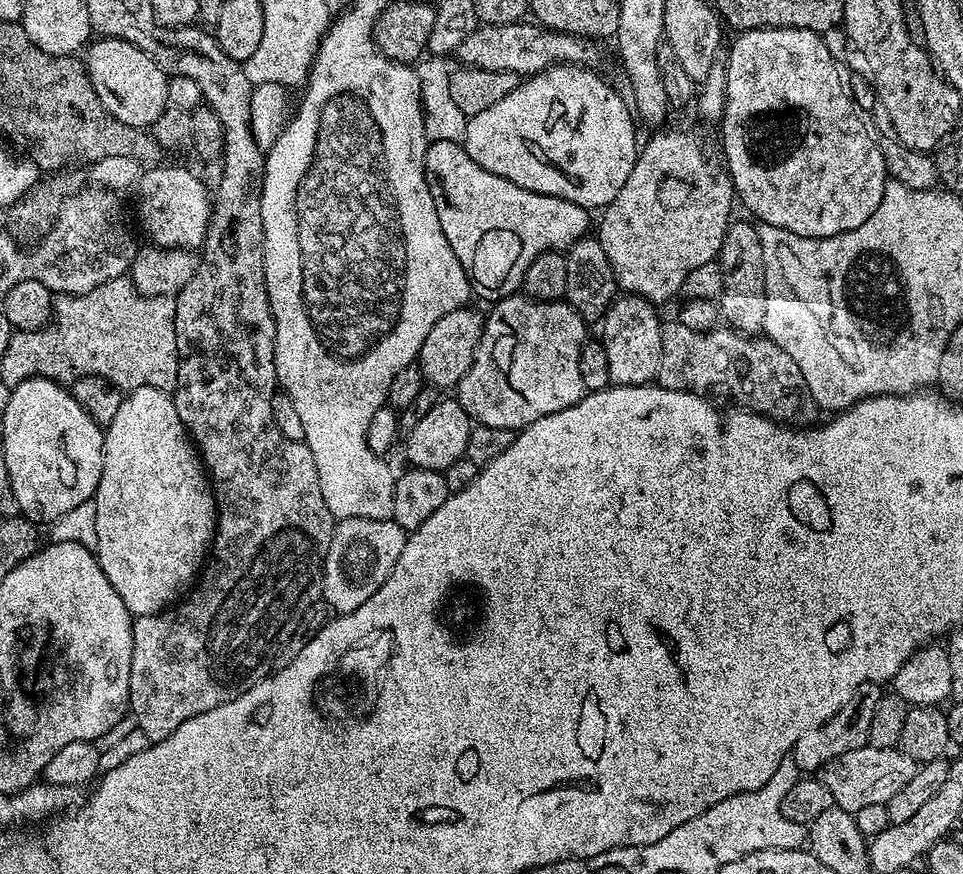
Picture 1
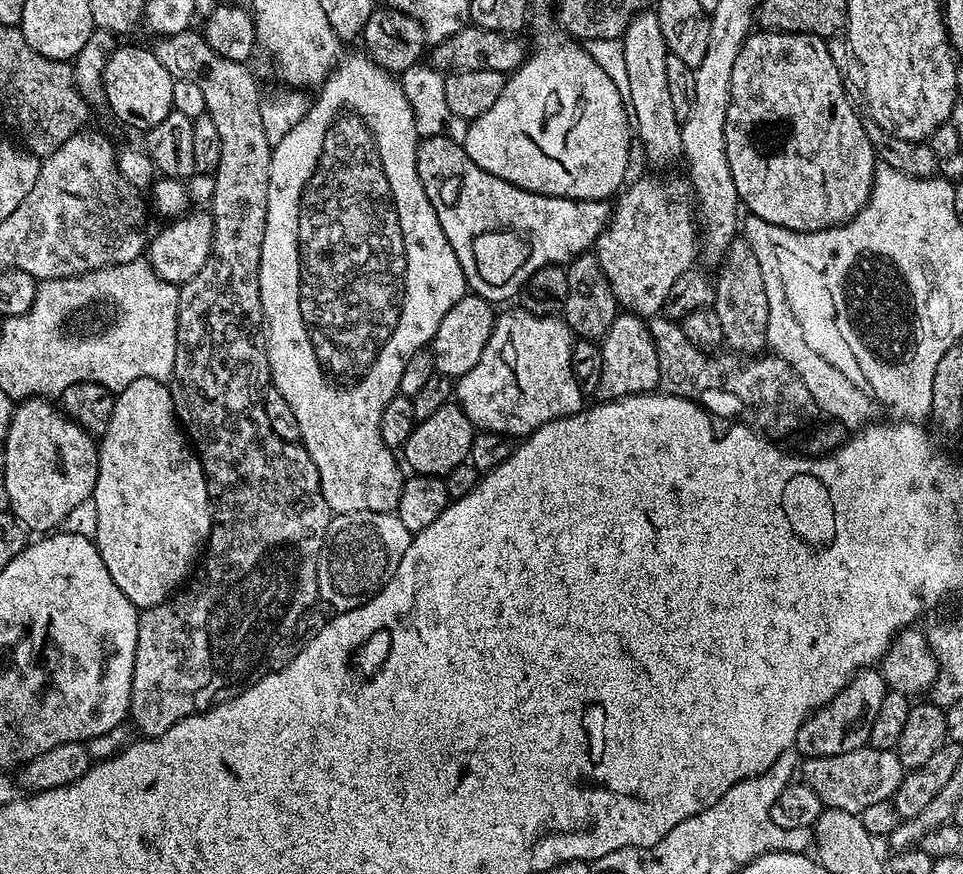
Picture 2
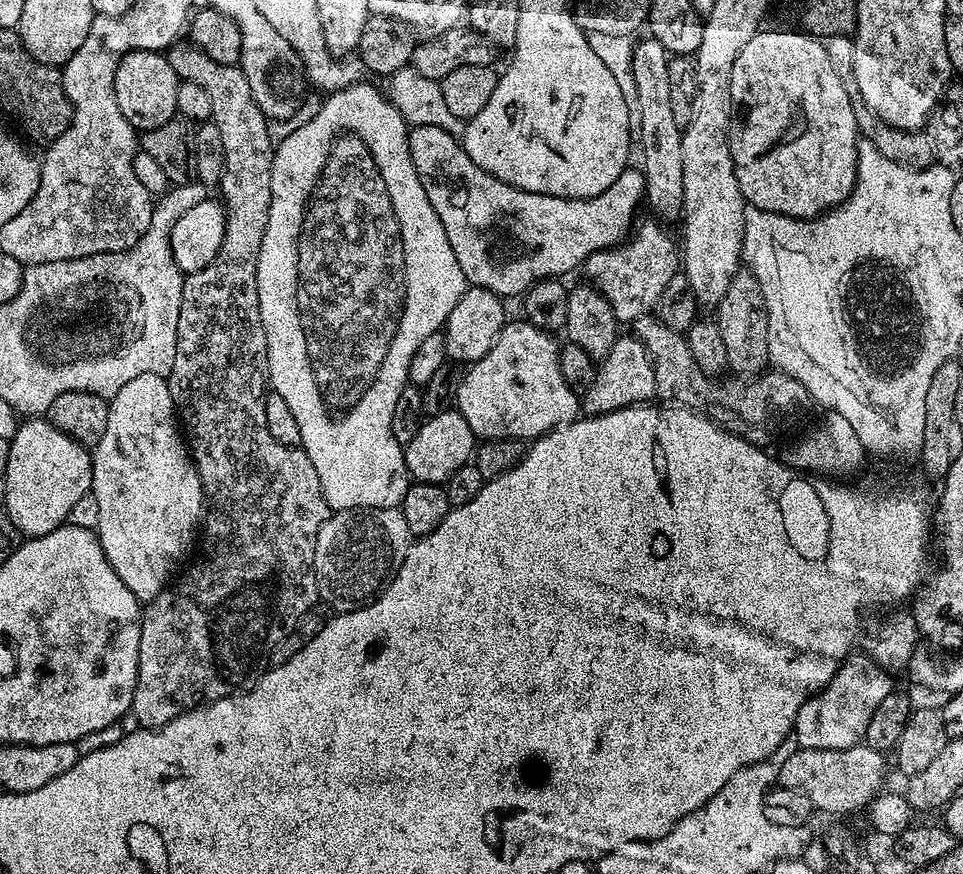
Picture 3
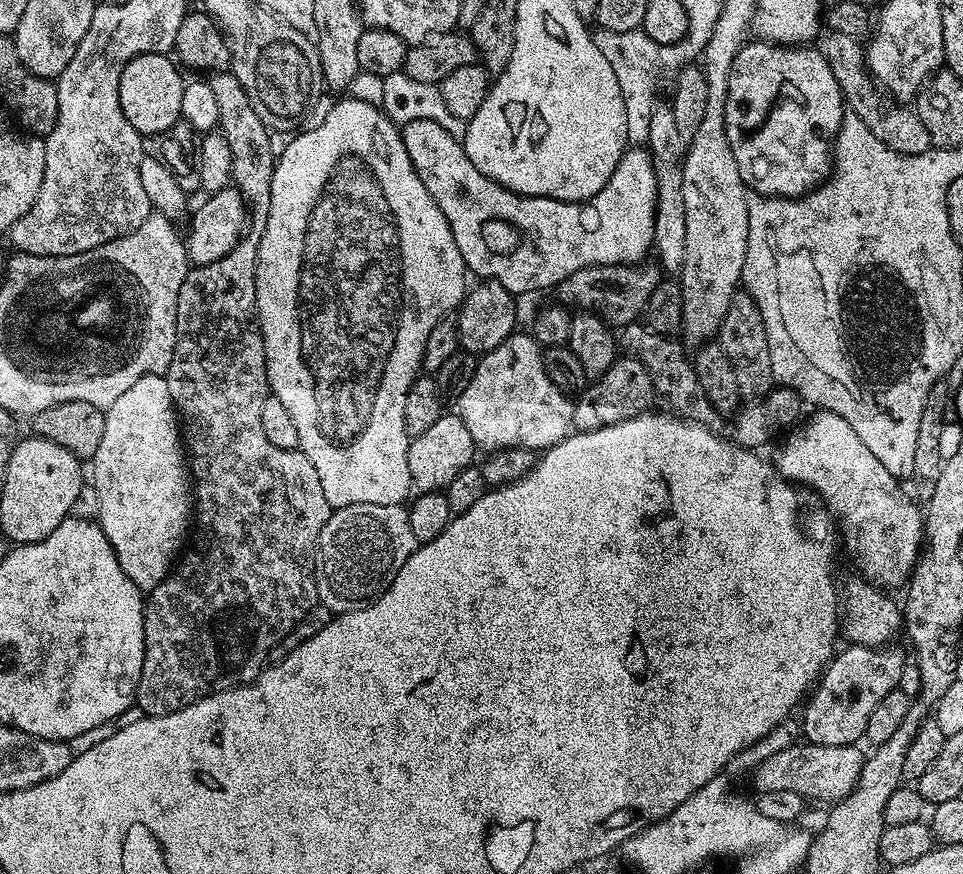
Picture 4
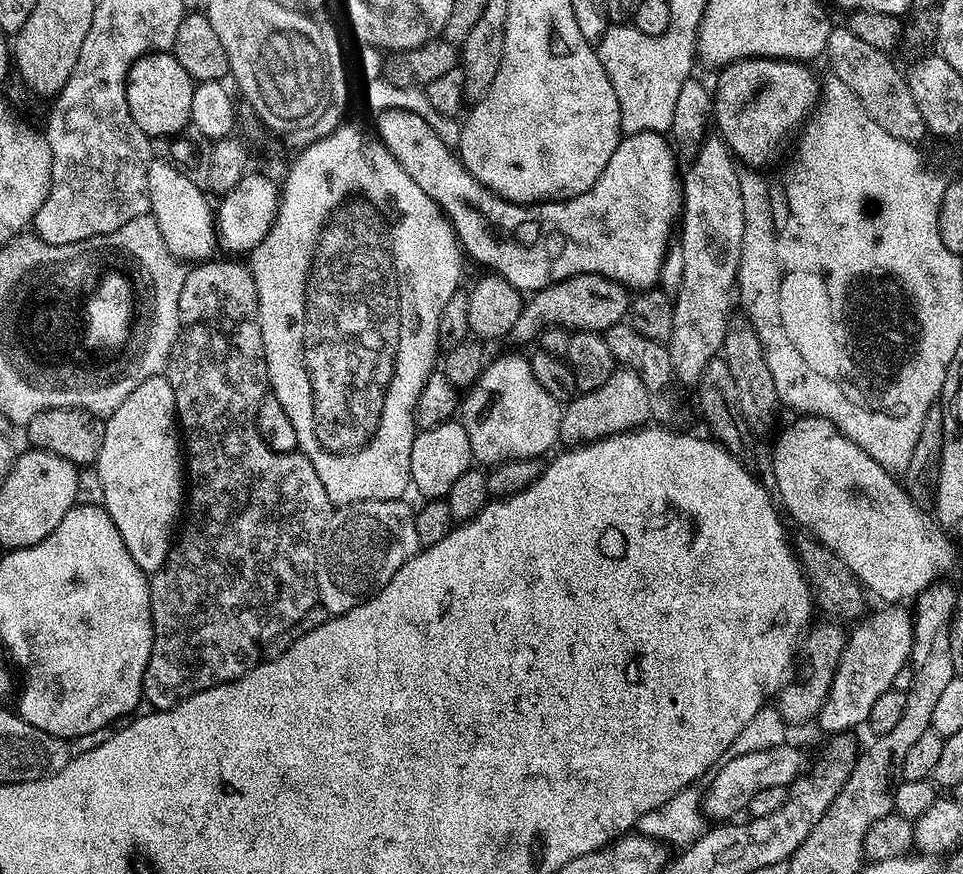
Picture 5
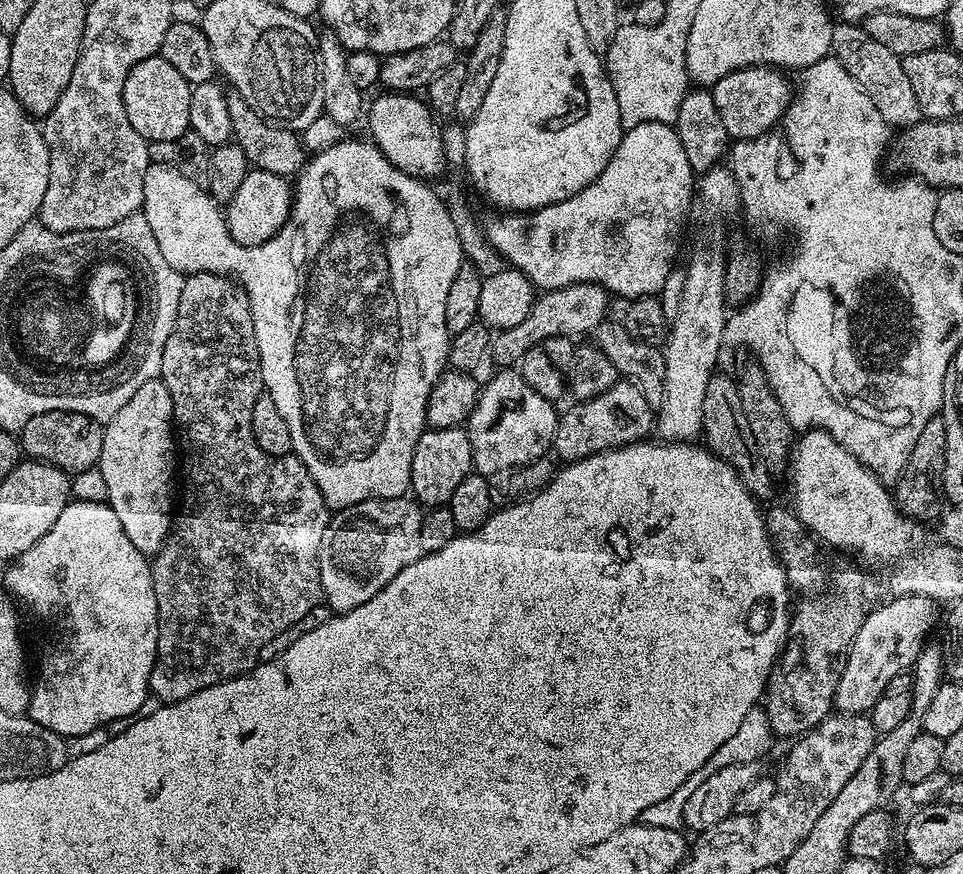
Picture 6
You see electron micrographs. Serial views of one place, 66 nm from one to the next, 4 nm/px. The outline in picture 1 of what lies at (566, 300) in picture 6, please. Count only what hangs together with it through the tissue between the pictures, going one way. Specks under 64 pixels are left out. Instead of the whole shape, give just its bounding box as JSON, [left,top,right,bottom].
[598,128,734,306]

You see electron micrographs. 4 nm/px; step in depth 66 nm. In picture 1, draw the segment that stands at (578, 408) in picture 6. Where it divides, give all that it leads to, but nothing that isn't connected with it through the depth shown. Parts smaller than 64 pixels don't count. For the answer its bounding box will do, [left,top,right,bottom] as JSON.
[602,294,662,387]

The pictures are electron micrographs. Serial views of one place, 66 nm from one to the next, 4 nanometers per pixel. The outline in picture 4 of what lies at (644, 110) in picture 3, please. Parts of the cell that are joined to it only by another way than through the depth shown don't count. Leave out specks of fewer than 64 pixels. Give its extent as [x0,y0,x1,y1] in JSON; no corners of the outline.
[646,107,686,273]

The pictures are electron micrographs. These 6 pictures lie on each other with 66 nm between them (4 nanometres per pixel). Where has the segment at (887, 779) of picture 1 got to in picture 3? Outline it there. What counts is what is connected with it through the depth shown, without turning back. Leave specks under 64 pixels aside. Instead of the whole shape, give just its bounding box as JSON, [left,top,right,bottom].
[779,742,886,816]

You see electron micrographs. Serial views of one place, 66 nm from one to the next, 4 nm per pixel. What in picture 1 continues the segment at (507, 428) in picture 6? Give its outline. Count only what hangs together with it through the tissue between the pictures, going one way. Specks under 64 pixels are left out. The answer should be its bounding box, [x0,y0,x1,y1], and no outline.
[454,294,589,430]

